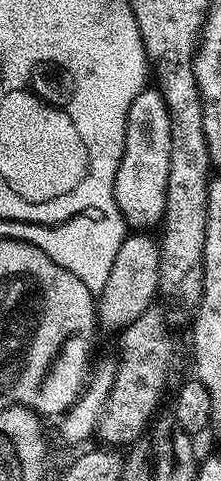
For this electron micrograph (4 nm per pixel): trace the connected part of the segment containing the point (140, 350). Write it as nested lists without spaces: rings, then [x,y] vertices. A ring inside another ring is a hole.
[[[155,311],[139,315],[129,326],[121,330],[118,341],[115,379],[111,385],[106,405],[98,415],[96,437],[106,447],[123,445],[129,447],[143,436],[150,416],[158,409],[162,397],[162,387],[166,383],[166,372],[170,369],[170,339],[166,335],[166,325]]]

